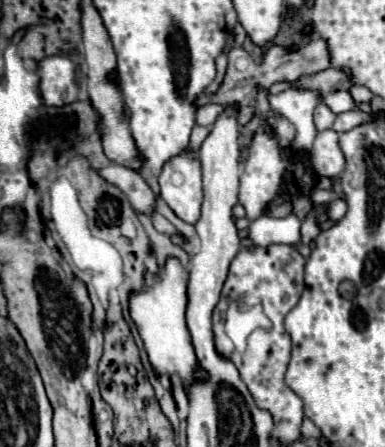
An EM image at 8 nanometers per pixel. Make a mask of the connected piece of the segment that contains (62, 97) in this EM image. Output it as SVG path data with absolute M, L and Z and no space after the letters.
M51 56L37 64L37 88L47 106L71 104L77 100L79 66L67 56Z

